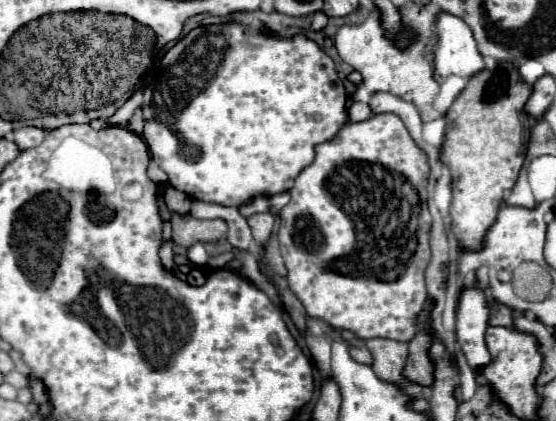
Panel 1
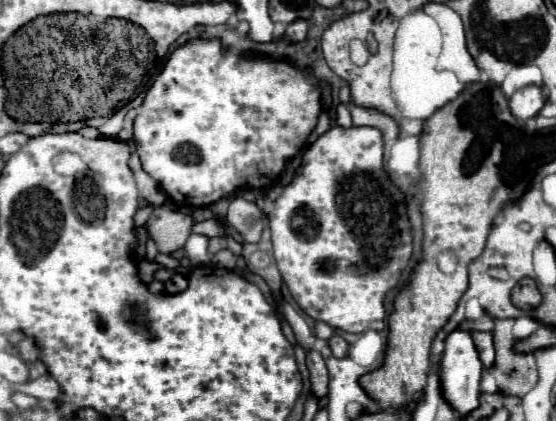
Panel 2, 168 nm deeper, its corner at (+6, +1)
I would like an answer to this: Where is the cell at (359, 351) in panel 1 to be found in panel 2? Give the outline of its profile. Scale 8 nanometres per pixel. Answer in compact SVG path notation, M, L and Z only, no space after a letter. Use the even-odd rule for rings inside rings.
M332 336L332 338L328 340L328 344L330 344L334 356L338 356L338 358L346 358L346 356L348 356L348 348L350 348L350 344L348 344L344 338L340 338L340 336Z

